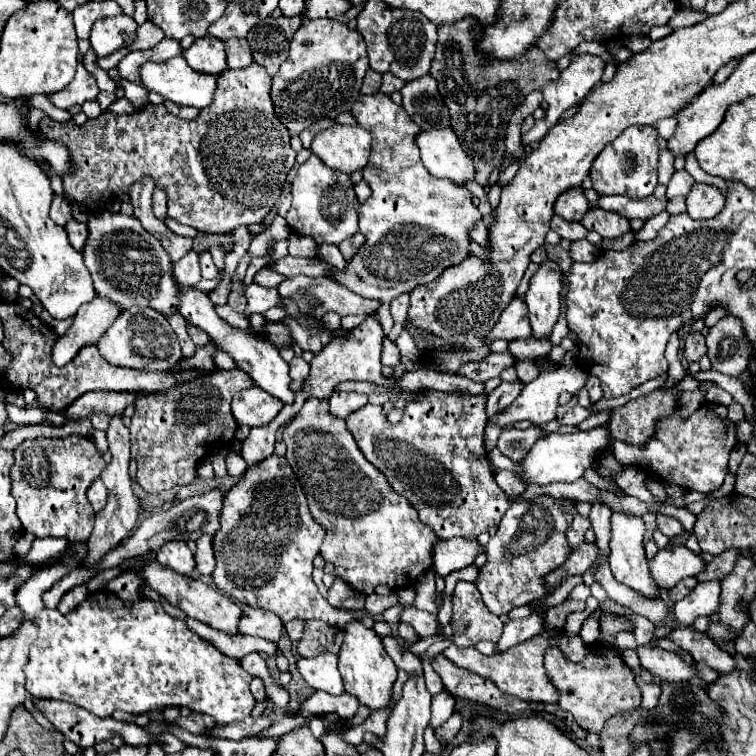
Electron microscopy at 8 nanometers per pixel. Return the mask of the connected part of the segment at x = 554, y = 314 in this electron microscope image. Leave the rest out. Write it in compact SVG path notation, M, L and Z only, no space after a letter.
M542 263L538 273L530 281L530 289L526 293L526 305L530 311L530 325L534 339L546 339L558 317L560 317L560 283L562 271L556 263Z

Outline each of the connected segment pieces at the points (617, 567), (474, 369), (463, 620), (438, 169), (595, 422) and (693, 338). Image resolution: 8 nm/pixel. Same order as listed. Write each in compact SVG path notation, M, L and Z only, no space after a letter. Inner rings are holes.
M612 513L612 539L610 539L610 557L608 557L610 569L618 583L630 589L636 589L638 593L644 593L644 597L660 597L660 587L654 583L654 579L648 573L642 537L644 537L642 517L632 517L626 513Z
M488 353L488 357L480 359L480 361L470 361L466 365L460 367L460 371L456 371L456 375L472 379L472 381L488 381L492 377L500 377L500 373L514 365L512 355L506 353Z
M458 581L454 589L454 613L452 613L452 643L456 647L472 647L478 641L498 641L502 633L502 621L492 615L474 583Z
M428 129L428 131L420 131L416 135L416 145L420 149L420 157L424 167L440 179L450 179L456 185L464 185L468 179L474 179L474 163L472 159L464 153L464 149L460 147L458 137L454 135L452 129Z
M604 410L596 415L589 416L586 420L580 423L577 427L579 430L586 431L594 427L607 424L611 415L611 410Z
M690 333L684 343L684 359L688 363L698 363L700 357L706 353L706 339L702 333Z

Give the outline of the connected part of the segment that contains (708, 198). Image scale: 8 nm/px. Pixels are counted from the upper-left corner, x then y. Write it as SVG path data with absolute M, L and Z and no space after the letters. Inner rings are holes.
M696 183L692 193L686 197L686 211L694 219L712 219L724 209L724 195L710 185Z

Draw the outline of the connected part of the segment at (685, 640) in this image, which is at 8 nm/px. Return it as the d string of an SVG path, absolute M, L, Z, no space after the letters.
M684 627L684 629L672 631L670 639L674 643L678 643L684 651L688 651L694 657L694 661L706 663L708 667L712 667L720 675L730 673L732 667L734 667L732 655L728 657L726 653L722 653L722 649L716 647L714 641L706 633L698 633L698 631L692 631L692 629Z

